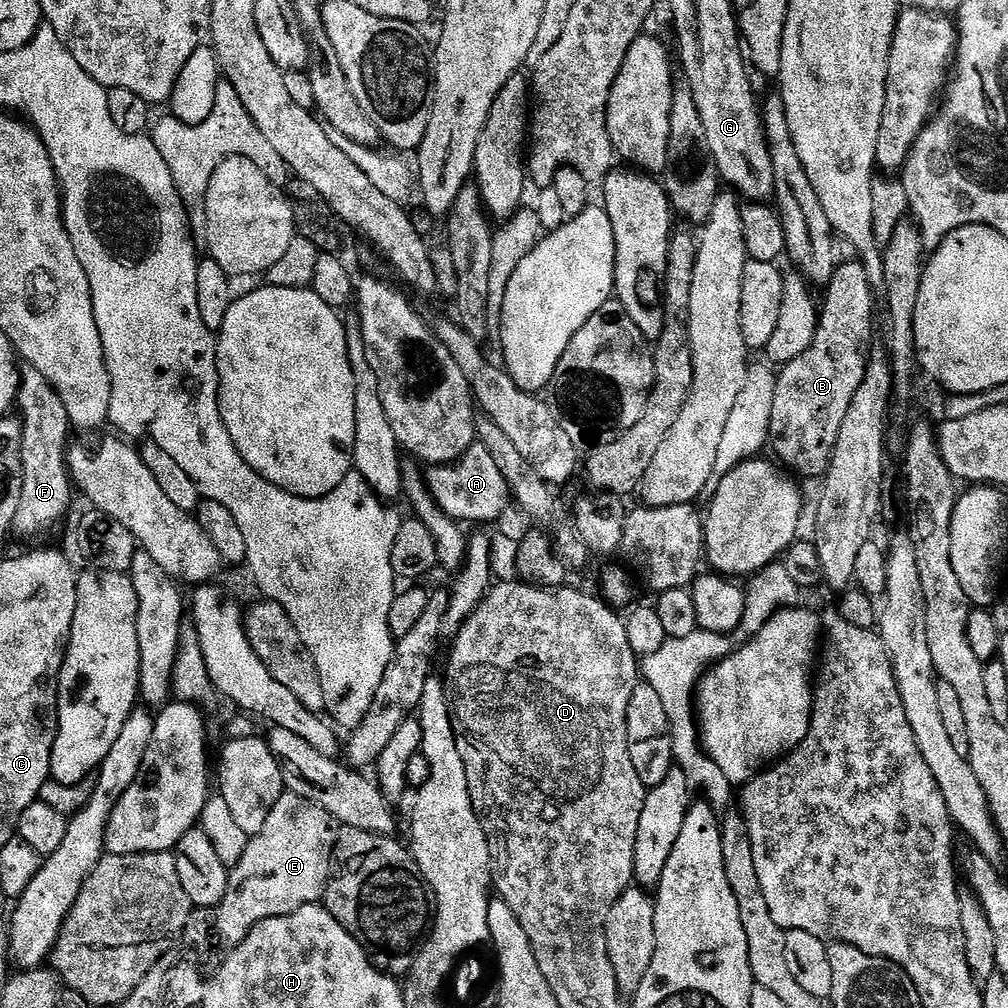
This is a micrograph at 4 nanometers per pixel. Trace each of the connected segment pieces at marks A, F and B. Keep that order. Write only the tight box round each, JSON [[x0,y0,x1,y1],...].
[[426,443,510,526],[12,366,74,536],[768,262,876,478]]

